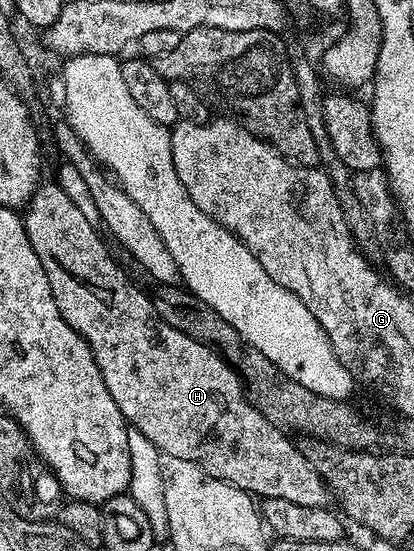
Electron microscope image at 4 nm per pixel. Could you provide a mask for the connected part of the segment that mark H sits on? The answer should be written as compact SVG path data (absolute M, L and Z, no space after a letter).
M45 182L38 187L37 193L32 196L24 209L23 219L27 230L27 238L31 242L35 254L39 254L39 262L43 262L43 270L47 274L47 282L51 286L55 306L59 306L59 314L63 314L67 326L71 326L71 330L75 330L87 342L87 346L103 374L103 382L107 382L107 390L111 390L111 398L115 398L115 406L119 406L119 410L132 427L138 428L143 434L147 434L147 438L151 438L154 446L164 455L183 458L187 462L195 462L195 466L203 469L208 476L214 476L223 482L234 484L239 490L248 492L254 498L283 498L287 502L295 502L295 506L330 507L331 493L329 487L325 484L324 478L311 466L311 462L307 462L304 451L300 447L296 448L289 441L292 439L282 429L276 428L271 422L267 422L267 418L263 418L263 414L259 414L259 410L255 410L255 406L251 406L251 402L245 397L245 385L242 384L241 377L230 368L220 354L211 351L207 346L203 346L203 342L195 342L195 338L175 330L175 326L163 322L163 318L155 310L150 293L148 291L144 292L139 285L132 284L129 281L128 274L117 265L116 258L109 253L108 246L101 241L102 233L98 226L87 222L85 215L82 215L82 211L75 206L75 203L71 202L57 182L51 182L51 184Z

